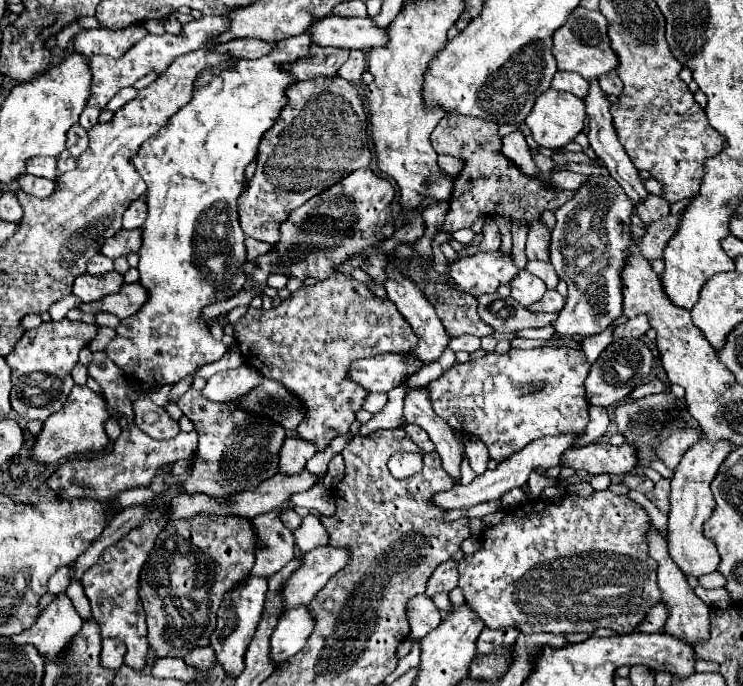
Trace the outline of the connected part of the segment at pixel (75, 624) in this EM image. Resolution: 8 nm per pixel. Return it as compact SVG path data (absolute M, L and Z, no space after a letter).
M67 593L55 595L55 599L41 611L33 627L25 629L21 635L9 637L17 645L35 645L43 655L49 655L55 659L65 645L71 641L71 637L81 629L83 619L75 611L71 599Z

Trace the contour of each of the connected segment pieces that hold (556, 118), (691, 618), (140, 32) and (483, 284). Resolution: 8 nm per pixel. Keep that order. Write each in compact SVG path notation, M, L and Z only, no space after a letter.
M549 89L543 95L537 97L535 107L531 109L531 113L525 119L525 125L531 129L533 139L549 149L557 149L557 147L565 147L569 145L581 131L585 125L585 103L581 99L577 99L571 93L563 93L563 91L555 91Z
M651 525L649 531L645 533L645 539L647 539L647 545L649 545L649 557L659 563L657 583L659 583L659 589L661 589L661 601L669 609L669 617L667 617L663 631L667 631L667 633L671 631L673 635L679 635L679 639L683 639L691 645L695 645L701 639L707 639L709 637L709 613L711 613L709 605L695 595L695 591L693 591L693 587L689 587L683 571L669 557L665 535L657 527Z
M129 25L121 31L89 29L89 31L81 31L75 37L75 51L87 57L91 55L121 57L125 55L125 51L129 51L129 47L133 47L133 43L137 43L145 35L147 31L143 25Z
M501 249L483 251L471 257L461 257L451 265L451 277L459 289L471 295L495 293L499 285L509 283L519 273L513 255L505 255Z

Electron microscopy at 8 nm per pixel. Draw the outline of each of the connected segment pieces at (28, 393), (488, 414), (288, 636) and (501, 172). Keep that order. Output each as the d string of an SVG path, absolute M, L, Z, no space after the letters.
M63 319L63 321L43 321L41 327L37 327L35 331L25 331L25 335L17 341L17 347L5 357L7 365L13 369L11 407L13 407L13 411L21 419L25 419L25 421L29 421L29 419L45 421L49 415L57 413L65 405L65 399L69 397L71 387L75 385L75 381L73 381L73 377L71 377L71 373L67 369L73 369L77 365L79 351L93 341L97 331L99 331L99 325L95 325L95 323L69 321L69 319Z
M537 347L537 349L511 349L505 355L489 353L477 361L455 363L443 377L431 381L427 389L431 391L433 409L439 417L443 417L455 431L473 435L481 439L491 459L505 461L509 455L521 451L531 441L555 435L555 433L583 433L589 421L587 409L589 403L585 399L585 377L589 373L589 361L583 355L583 349L571 347Z
M307 605L291 609L279 617L279 623L269 639L271 641L269 659L273 659L275 669L279 669L291 655L299 653L305 647L311 631L313 631L313 617Z
M445 115L435 131L431 133L433 149L439 155L453 155L465 159L463 171L453 181L451 209L445 217L443 231L457 231L461 227L471 227L473 219L479 213L485 215L505 215L509 219L519 219L531 223L539 219L545 209L555 211L567 199L573 197L573 191L551 191L537 177L525 175L515 163L511 163L501 153L501 139L497 135L497 123L477 119L477 117L455 117Z

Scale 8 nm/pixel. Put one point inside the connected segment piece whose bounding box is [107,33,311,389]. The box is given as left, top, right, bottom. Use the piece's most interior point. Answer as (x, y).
(192, 254)

